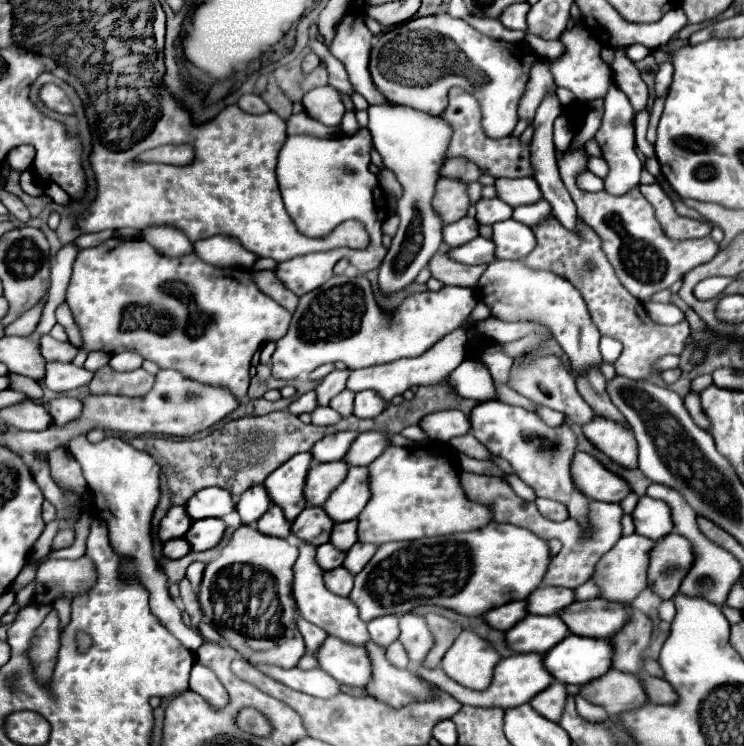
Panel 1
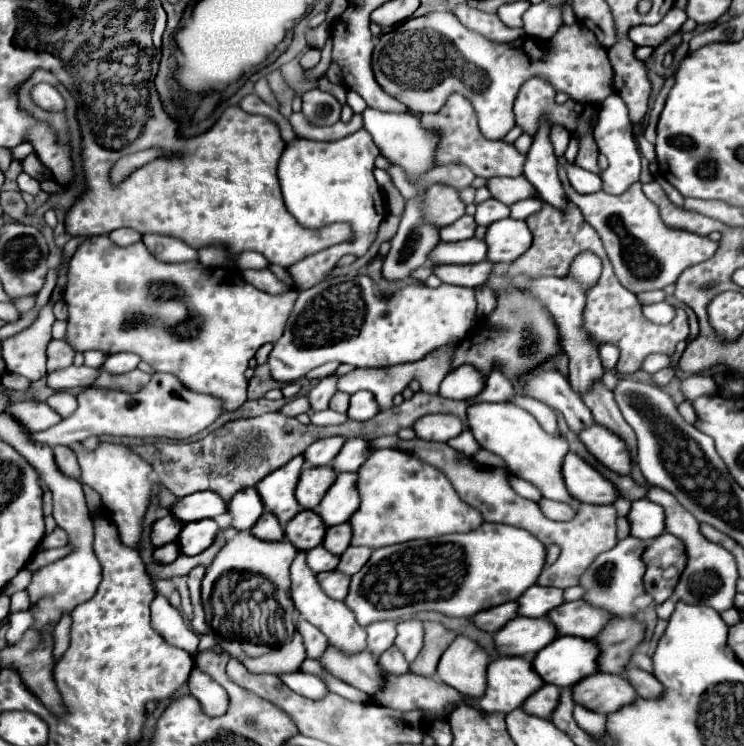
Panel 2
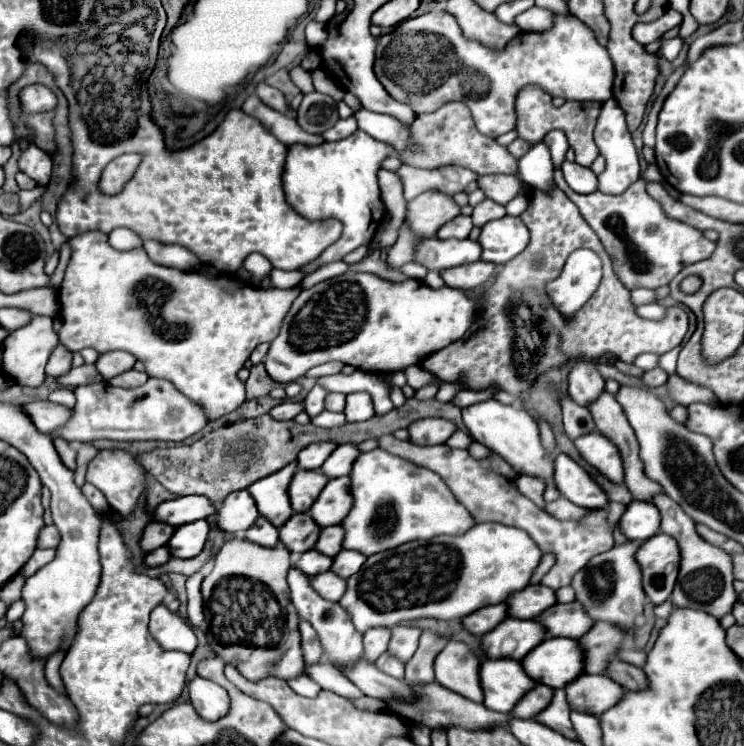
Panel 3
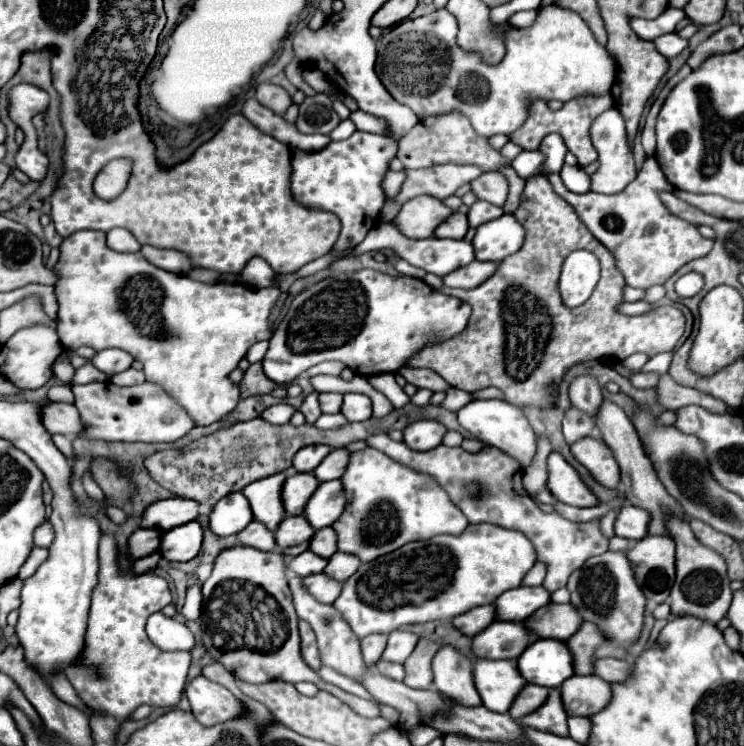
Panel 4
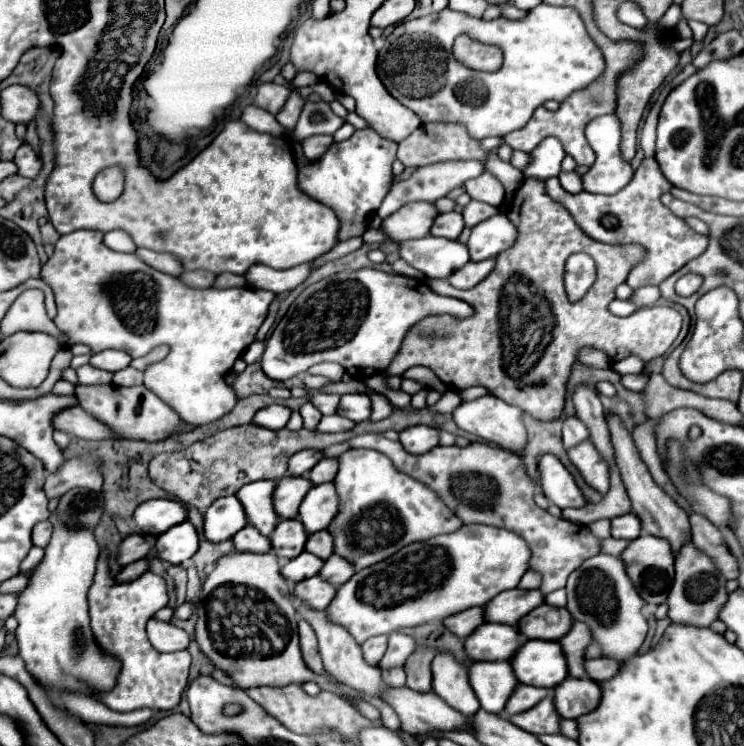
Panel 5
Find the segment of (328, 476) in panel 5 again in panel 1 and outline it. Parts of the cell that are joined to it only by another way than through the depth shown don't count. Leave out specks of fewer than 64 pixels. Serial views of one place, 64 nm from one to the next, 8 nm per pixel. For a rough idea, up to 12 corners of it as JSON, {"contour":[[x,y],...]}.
{"contour":[[362,432],[348,448],[350,466],[368,466],[388,446],[382,432]]}

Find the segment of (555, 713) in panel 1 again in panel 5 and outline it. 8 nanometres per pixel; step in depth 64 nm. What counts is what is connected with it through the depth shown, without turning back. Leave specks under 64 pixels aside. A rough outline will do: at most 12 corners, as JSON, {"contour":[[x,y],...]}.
{"contour":[[518,684],[504,706],[512,716],[546,698],[546,688]]}

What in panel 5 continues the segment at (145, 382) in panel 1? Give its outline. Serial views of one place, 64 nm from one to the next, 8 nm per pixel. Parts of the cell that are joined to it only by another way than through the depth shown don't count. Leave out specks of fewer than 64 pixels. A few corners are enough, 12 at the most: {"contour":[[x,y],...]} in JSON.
{"contour":[[132,366],[114,374],[118,386],[142,384],[142,372]]}

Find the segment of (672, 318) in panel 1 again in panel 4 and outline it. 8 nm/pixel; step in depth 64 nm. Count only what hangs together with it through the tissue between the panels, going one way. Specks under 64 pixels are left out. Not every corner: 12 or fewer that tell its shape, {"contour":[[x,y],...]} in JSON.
{"contour":[[622,302],[622,314],[644,314],[652,310],[648,302]]}

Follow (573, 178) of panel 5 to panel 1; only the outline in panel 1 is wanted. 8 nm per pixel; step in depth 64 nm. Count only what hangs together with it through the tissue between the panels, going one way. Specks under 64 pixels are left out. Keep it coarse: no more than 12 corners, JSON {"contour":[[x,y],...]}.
{"contour":[[588,170],[576,176],[576,184],[584,192],[598,192],[604,180]]}

